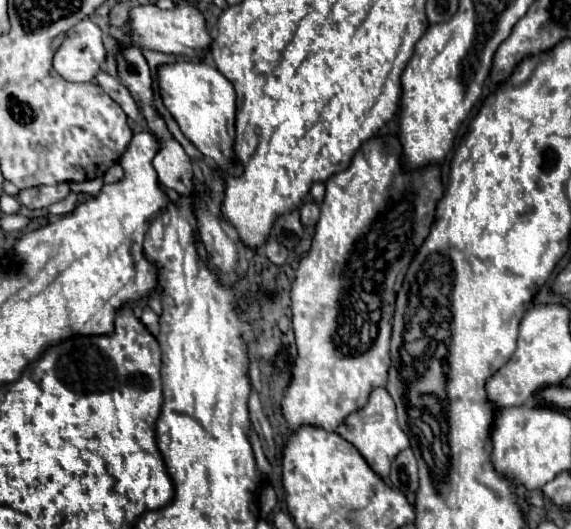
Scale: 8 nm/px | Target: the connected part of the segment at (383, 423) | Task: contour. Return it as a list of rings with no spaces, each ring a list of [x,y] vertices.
[[[376,387],[372,393],[370,393],[370,399],[368,403],[348,415],[344,419],[344,423],[336,429],[336,433],[340,437],[344,437],[346,441],[350,441],[360,453],[362,457],[368,461],[368,465],[372,467],[372,471],[376,471],[380,477],[386,477],[388,471],[390,471],[390,465],[394,461],[394,457],[408,447],[408,437],[406,433],[400,429],[398,425],[398,419],[396,419],[396,407],[394,407],[394,401],[392,397],[388,395],[388,391],[384,387]]]

